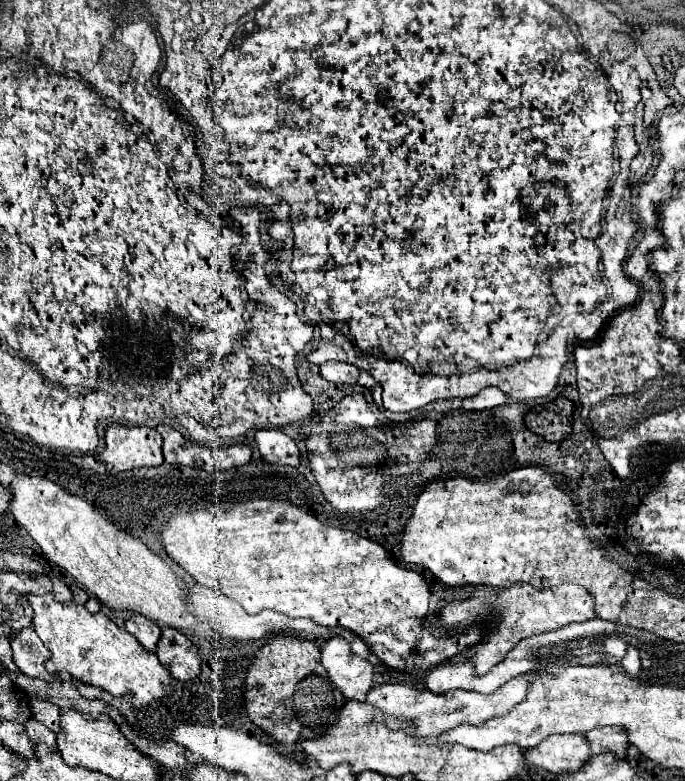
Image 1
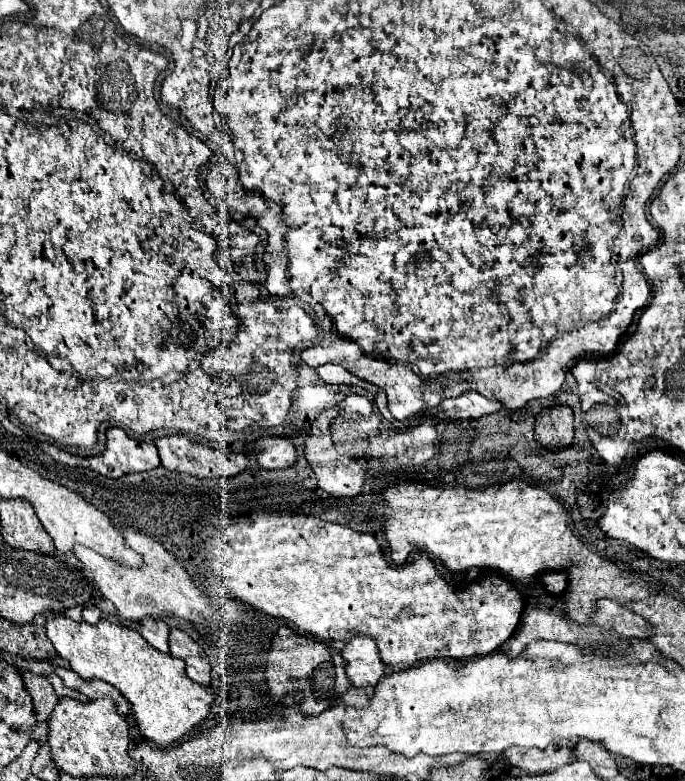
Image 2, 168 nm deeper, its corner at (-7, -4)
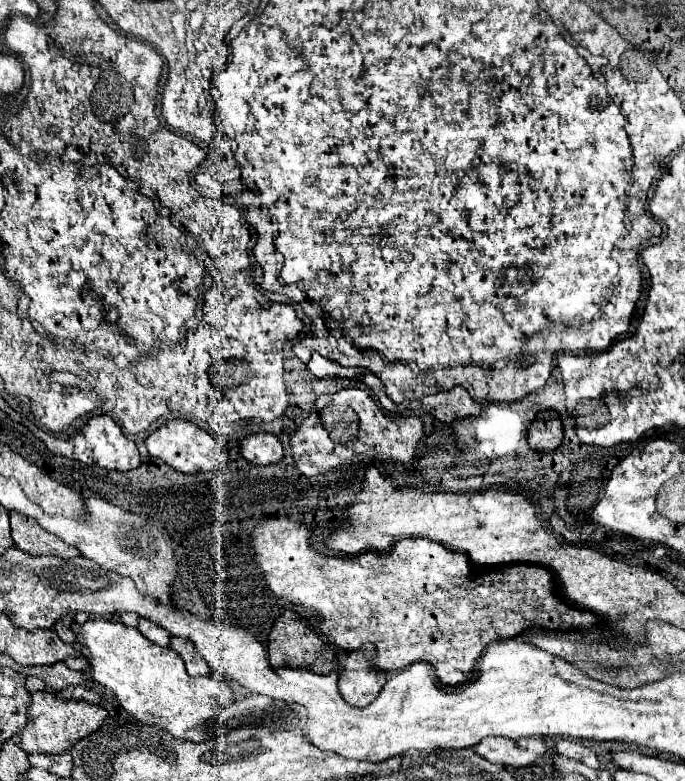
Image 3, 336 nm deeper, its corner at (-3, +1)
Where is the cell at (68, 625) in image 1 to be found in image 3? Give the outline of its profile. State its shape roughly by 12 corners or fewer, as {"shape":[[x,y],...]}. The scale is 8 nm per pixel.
{"shape":[[121,622],[73,624],[93,680],[145,724],[207,742],[233,698]]}

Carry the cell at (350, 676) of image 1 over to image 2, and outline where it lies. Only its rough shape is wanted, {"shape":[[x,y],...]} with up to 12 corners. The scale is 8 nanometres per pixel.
{"shape":[[351,639],[343,647],[347,677],[373,689],[385,675],[375,643]]}

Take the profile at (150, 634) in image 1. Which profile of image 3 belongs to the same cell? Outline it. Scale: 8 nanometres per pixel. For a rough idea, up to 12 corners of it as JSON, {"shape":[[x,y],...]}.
{"shape":[[139,618],[139,632],[159,646],[167,646],[167,630]]}

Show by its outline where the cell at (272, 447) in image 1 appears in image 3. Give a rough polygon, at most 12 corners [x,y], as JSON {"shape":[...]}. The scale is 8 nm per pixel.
{"shape":[[269,432],[243,438],[239,450],[259,466],[283,458],[279,438]]}

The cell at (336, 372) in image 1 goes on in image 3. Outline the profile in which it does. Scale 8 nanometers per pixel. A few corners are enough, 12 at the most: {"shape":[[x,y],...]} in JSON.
{"shape":[[317,352],[307,368],[317,378],[357,380],[361,368],[345,368]]}

